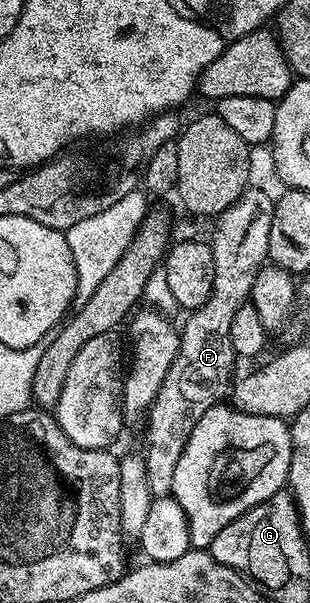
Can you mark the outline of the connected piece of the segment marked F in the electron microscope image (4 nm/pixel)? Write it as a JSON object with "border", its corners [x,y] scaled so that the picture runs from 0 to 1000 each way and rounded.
{"border":[[[806,308],[797,315],[787,315],[781,325],[768,333],[758,335],[758,338],[732,347],[729,352],[700,360],[694,370],[694,373],[700,371],[700,375],[690,385],[690,395],[681,395],[677,398],[677,406],[684,410],[684,416],[690,418],[690,474],[681,478],[681,494],[674,498],[665,498],[665,504],[658,504],[652,511],[616,516],[597,526],[603,527],[603,531],[594,541],[584,539],[581,544],[584,556],[577,584],[565,597],[555,599],[548,610],[539,614],[535,627],[526,630],[523,643],[513,645],[510,657],[500,660],[497,667],[490,668],[490,675],[471,690],[471,701],[465,706],[465,711],[471,710],[471,723],[465,726],[465,748],[458,748],[458,758],[465,768],[471,769],[474,809],[481,809],[490,823],[500,826],[529,826],[552,821],[561,803],[561,781],[574,773],[574,765],[581,765],[584,761],[587,750],[597,748],[600,731],[610,730],[613,716],[626,713],[626,710],[635,706],[639,697],[645,697],[652,690],[661,688],[677,675],[706,672],[745,648],[752,632],[748,614],[755,610],[755,604],[761,604],[761,592],[752,584],[752,572],[748,569],[742,569],[742,539],[745,532],[755,531],[755,521],[761,519],[768,511],[790,506],[803,499],[819,464],[829,461],[829,454],[839,449],[842,443],[855,439],[855,434],[861,433],[868,415],[871,371],[877,370],[884,342],[887,337],[877,325],[868,327],[852,317],[823,312],[823,308]]]}

